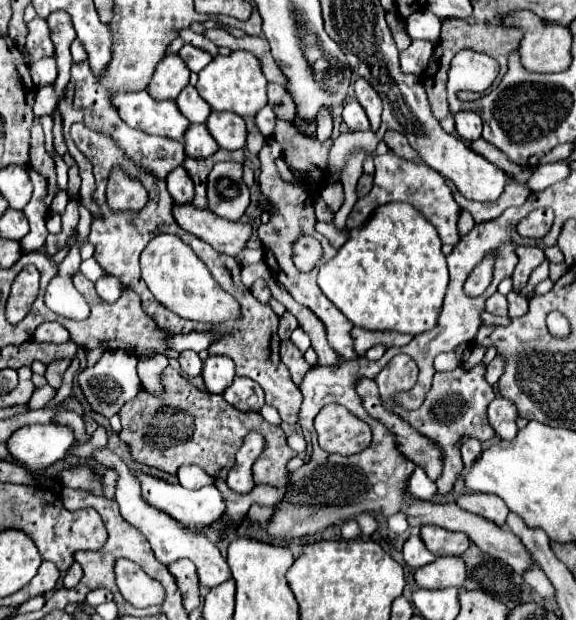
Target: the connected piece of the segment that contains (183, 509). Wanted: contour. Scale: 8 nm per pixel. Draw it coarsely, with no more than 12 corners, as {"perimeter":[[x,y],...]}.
{"perimeter":[[139,474],[145,500],[197,528],[221,520],[213,484],[191,492]]}

